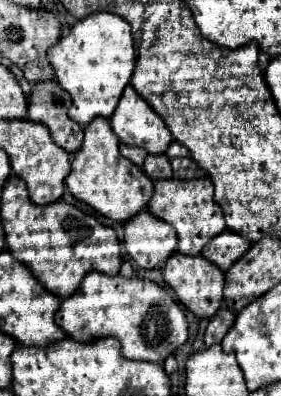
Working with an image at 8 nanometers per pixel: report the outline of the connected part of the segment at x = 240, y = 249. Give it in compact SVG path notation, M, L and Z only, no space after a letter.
M225 230L223 234L207 242L201 256L211 264L215 264L221 272L227 272L247 250L249 250L249 242L245 238L241 238L231 230Z

